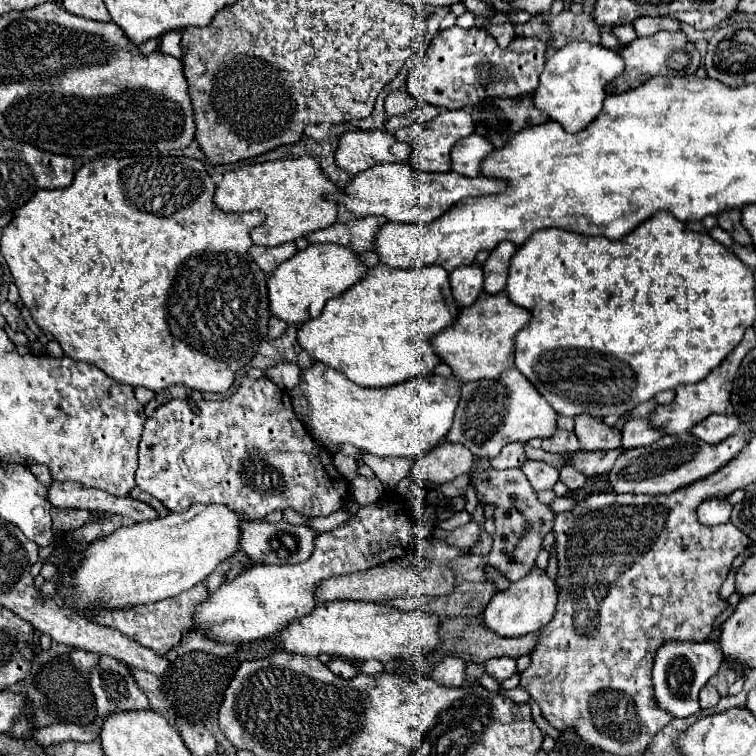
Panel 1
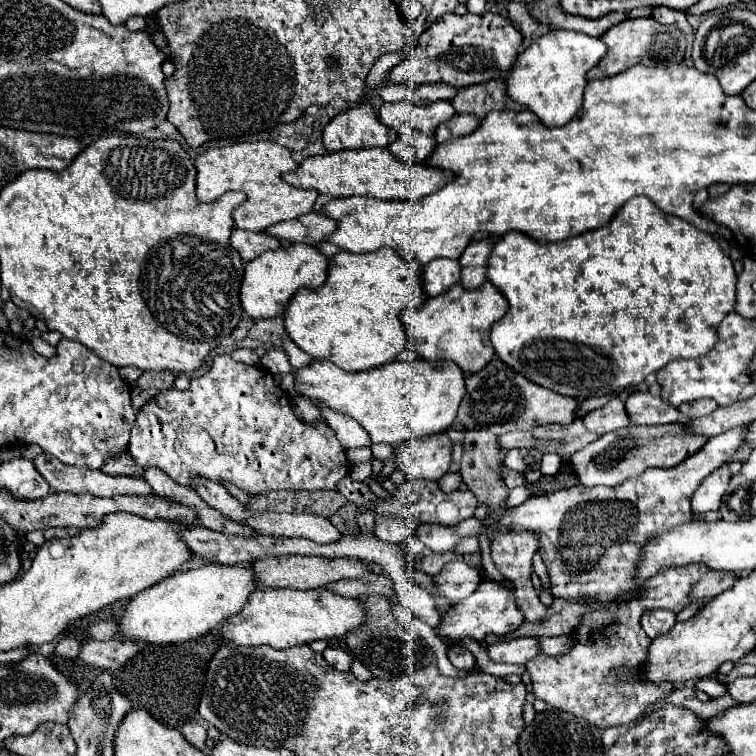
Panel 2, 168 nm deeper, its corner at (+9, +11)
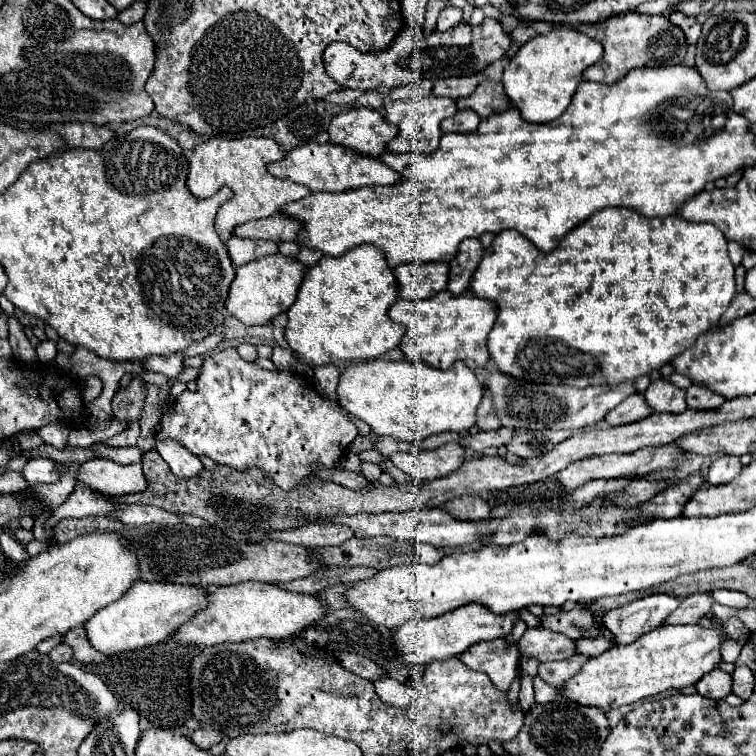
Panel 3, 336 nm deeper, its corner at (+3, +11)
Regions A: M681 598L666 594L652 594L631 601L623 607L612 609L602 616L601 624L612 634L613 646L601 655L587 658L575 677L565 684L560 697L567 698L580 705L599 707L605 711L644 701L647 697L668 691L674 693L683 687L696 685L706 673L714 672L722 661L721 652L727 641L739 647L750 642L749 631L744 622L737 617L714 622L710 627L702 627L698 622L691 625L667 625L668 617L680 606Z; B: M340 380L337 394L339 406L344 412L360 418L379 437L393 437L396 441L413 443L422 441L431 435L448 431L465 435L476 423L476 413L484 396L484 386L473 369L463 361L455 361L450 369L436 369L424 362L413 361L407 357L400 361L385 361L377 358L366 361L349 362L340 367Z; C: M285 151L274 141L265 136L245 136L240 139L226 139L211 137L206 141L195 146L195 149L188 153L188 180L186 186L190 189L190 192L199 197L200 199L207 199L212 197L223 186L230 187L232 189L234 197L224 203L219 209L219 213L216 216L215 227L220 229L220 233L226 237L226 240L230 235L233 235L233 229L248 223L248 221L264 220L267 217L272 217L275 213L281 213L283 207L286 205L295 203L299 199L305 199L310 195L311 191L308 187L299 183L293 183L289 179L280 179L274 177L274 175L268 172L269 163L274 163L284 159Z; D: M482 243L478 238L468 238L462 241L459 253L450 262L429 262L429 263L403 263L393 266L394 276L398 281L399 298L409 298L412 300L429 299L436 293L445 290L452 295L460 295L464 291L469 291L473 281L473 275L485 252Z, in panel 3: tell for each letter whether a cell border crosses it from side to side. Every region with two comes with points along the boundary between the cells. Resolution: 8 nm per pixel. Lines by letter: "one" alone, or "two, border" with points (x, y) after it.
A: two, border (666, 624), (664, 623), (642, 634), (631, 642), (614, 643)
B: one
C: one
D: two, border (449, 262), (450, 280), (447, 289)

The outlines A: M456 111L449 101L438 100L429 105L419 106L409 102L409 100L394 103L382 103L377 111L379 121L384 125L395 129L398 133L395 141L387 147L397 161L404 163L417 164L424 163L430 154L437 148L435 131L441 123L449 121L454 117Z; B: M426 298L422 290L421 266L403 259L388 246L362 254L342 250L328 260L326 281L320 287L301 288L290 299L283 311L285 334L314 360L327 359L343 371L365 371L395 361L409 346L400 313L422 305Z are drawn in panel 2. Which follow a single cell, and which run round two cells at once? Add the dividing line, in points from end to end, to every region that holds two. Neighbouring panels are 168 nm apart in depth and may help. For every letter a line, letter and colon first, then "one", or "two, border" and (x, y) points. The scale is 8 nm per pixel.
A: one
B: one

